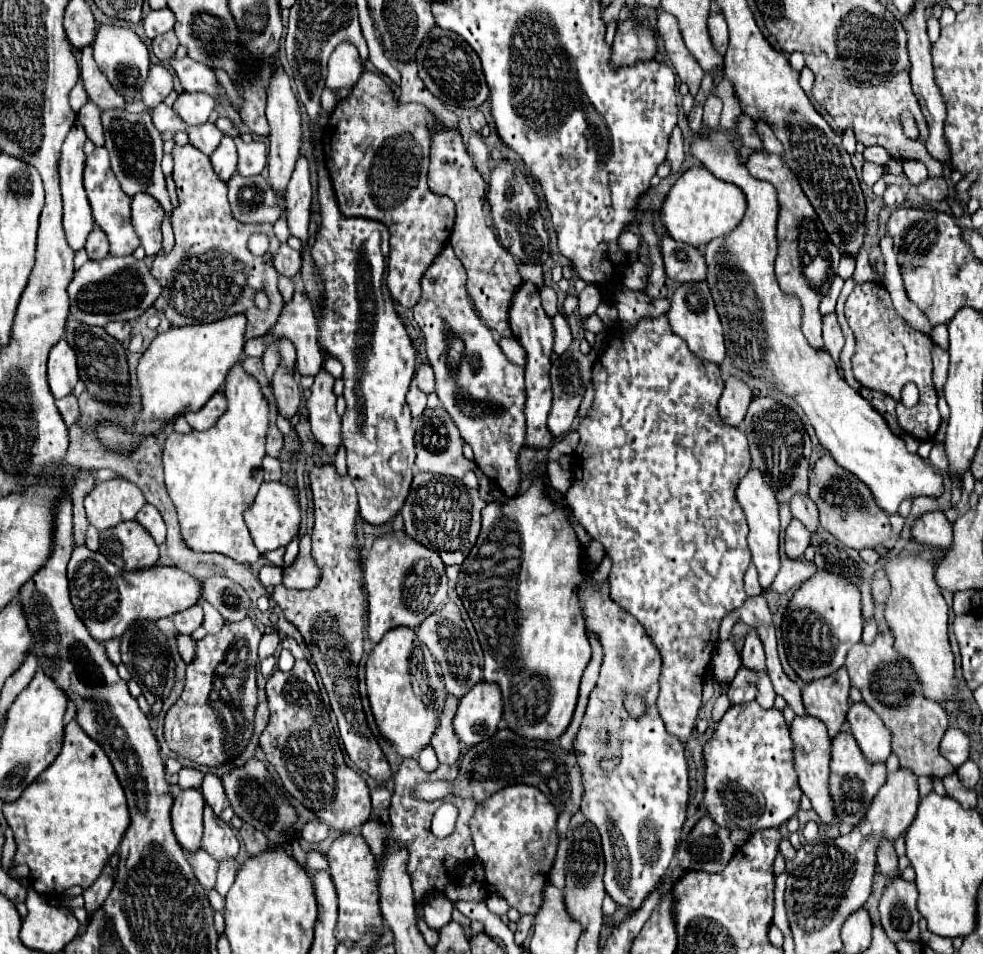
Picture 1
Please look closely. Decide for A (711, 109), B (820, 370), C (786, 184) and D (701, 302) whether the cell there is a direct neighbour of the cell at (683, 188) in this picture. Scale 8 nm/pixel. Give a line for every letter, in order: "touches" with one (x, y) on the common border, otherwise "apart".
A: apart
B: touches (738, 189)
C: apart
D: apart

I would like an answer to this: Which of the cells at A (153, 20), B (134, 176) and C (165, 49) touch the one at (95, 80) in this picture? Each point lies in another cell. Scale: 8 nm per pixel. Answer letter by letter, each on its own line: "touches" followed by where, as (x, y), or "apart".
A: apart
B: touches (112, 108)
C: apart

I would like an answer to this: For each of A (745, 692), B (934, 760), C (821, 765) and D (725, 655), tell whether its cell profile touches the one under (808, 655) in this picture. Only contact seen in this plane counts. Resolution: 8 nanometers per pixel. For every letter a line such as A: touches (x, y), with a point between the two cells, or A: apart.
A: apart
B: touches (849, 651)
C: apart
D: apart

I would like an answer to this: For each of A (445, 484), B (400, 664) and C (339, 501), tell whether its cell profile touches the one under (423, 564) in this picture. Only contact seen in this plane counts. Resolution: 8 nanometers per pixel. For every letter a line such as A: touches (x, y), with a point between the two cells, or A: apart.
A: touches (426, 547)
B: touches (394, 628)
C: touches (366, 594)

